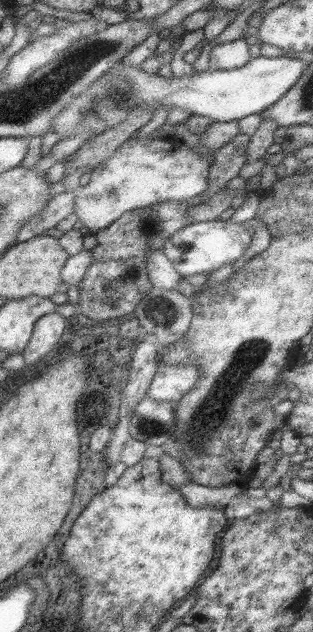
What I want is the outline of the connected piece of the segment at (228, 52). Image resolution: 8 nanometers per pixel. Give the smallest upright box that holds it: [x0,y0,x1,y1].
[210,38,251,70]

